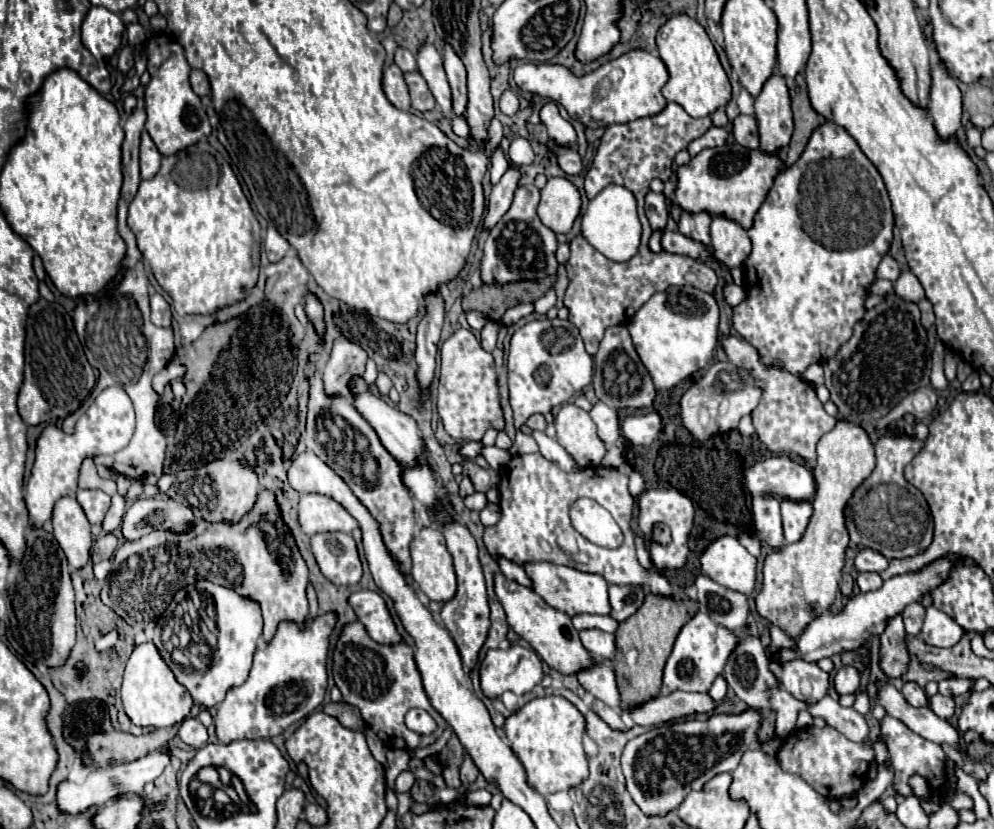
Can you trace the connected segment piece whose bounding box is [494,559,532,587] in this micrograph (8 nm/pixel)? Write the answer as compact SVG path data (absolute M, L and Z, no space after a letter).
M494 559L494 561L498 563L500 571L502 571L508 579L512 579L512 581L524 585L524 587L532 587L530 579L526 577L526 573L524 573L524 569L522 569L520 565L516 565L516 563L506 563L506 559Z

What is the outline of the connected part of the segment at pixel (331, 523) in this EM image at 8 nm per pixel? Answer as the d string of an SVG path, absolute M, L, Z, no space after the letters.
M318 493L300 497L298 521L306 535L328 533L328 531L352 533L358 527L356 519L340 503Z

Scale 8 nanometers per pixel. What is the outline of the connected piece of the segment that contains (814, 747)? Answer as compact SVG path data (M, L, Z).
M828 725L822 729L820 727L810 727L804 731L798 729L794 735L790 735L790 739L782 743L782 749L778 751L778 761L784 771L800 775L814 791L828 799L840 799L848 793L856 793L862 787L866 771L870 769L874 759L876 753L870 739L854 743Z

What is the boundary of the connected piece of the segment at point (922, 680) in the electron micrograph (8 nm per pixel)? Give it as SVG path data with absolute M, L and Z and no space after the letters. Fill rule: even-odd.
M914 659L910 661L910 667L906 671L906 675L902 675L900 679L902 681L916 681L920 685L926 685L928 681L940 681L940 679L946 679L946 677L952 677L944 671L936 671L936 669L926 669L924 665L918 665Z

